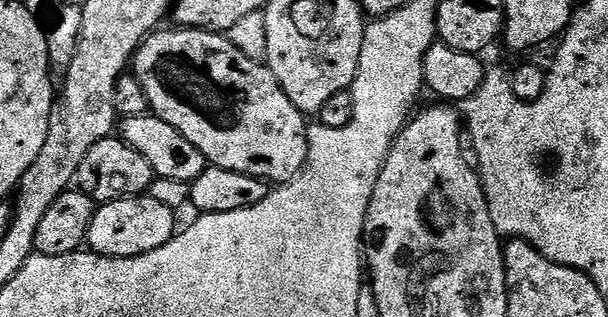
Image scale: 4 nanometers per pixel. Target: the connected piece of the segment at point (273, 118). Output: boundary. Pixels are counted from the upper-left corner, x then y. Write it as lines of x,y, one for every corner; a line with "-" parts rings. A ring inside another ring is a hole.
175,26
172,29
172,32
163,32
164,30
152,32
139,45
133,57
133,74
145,90
148,109
154,115
160,116
165,122
169,122
169,126
173,126
173,130
180,132
189,142
193,142
193,146
197,146
197,150
201,150
201,154
206,158
208,165
233,170
237,174
249,174
258,180
267,181
268,185
271,186
289,183
303,169
307,161
307,130
309,124
308,121
303,121
306,120
304,113
300,112
297,106
293,106
293,102
287,97
285,90
281,90
281,86
275,75
271,73
271,69
267,67
266,63
241,54
241,50
237,50
237,46
233,46
233,42
227,39
226,35
218,32
204,32
202,28

